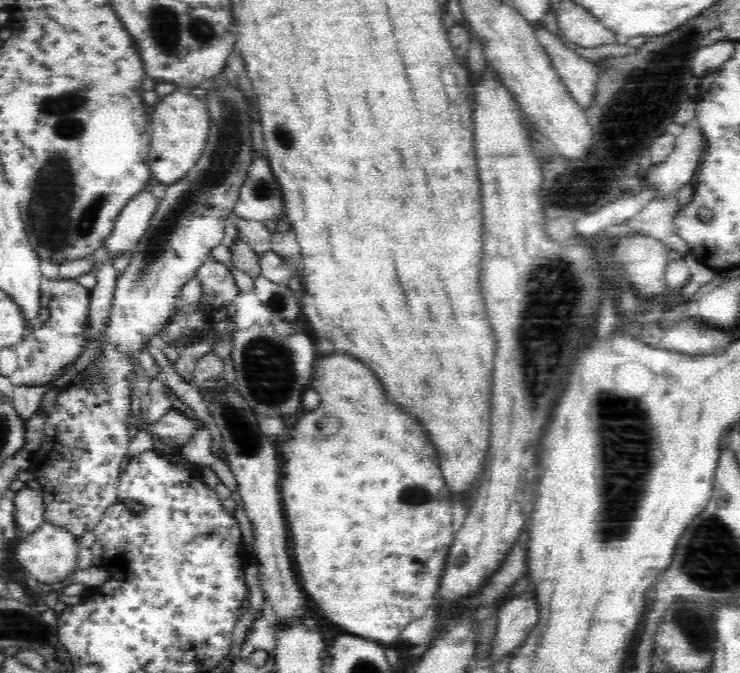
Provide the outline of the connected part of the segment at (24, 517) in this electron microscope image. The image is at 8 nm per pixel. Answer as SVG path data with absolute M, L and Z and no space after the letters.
M26 486L14 494L14 506L16 506L14 522L22 528L20 534L28 536L46 522L46 506L44 506L42 492Z

